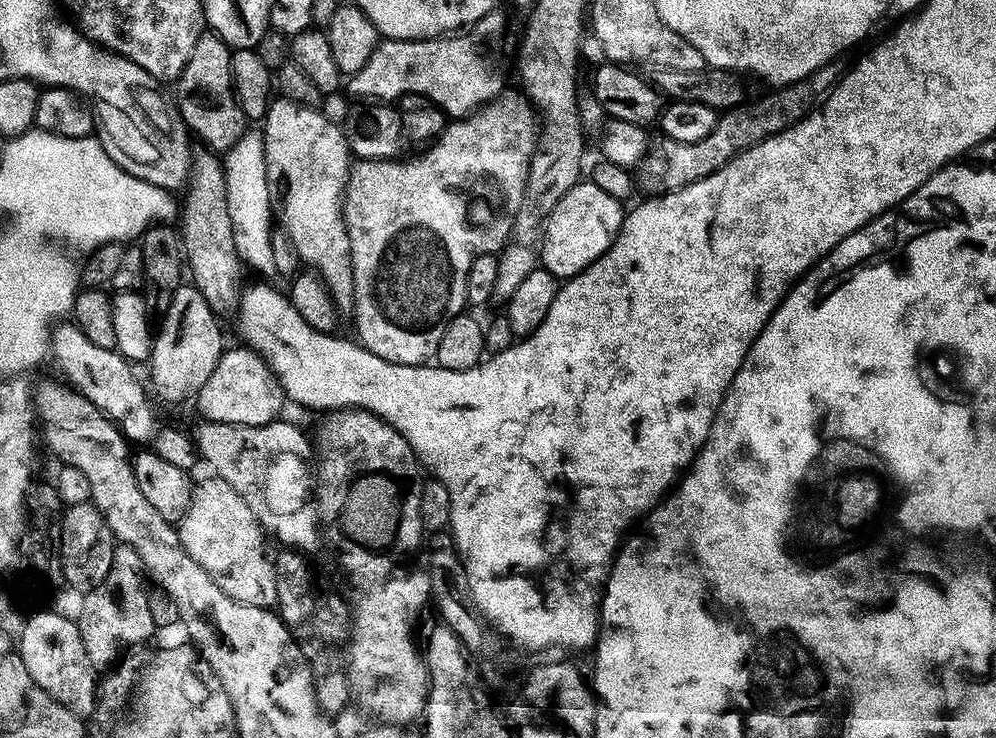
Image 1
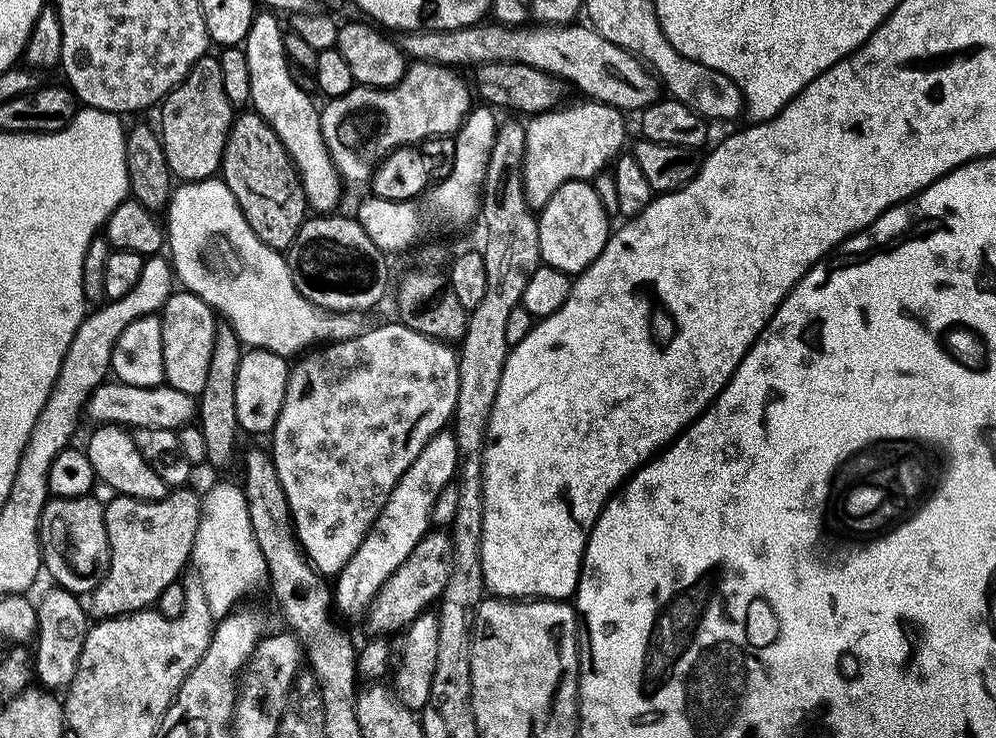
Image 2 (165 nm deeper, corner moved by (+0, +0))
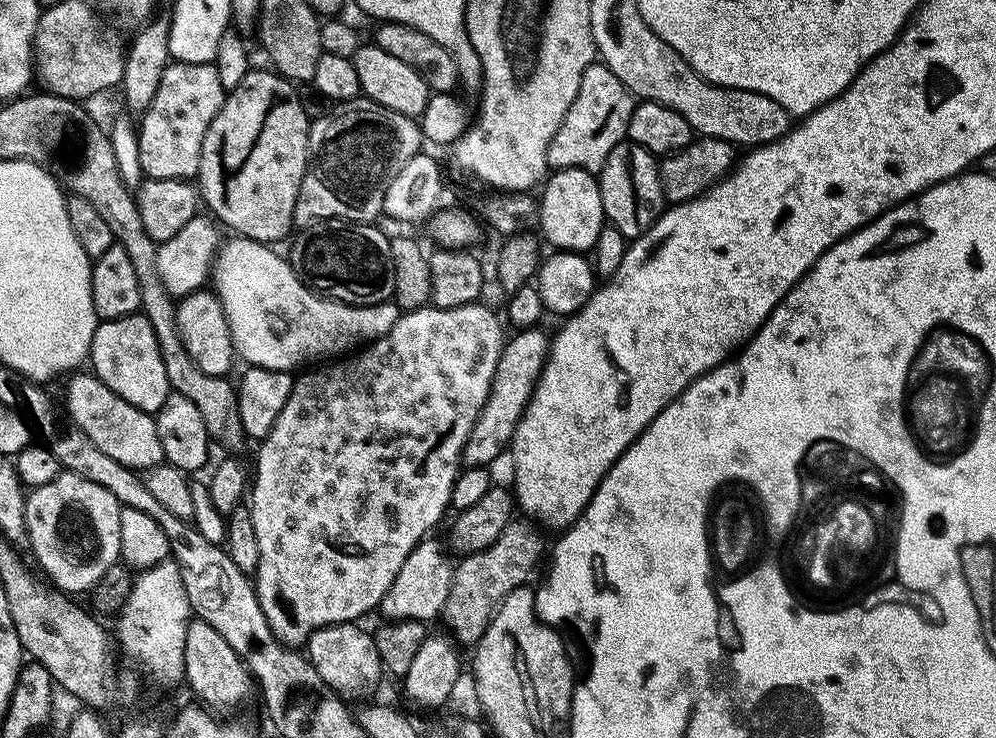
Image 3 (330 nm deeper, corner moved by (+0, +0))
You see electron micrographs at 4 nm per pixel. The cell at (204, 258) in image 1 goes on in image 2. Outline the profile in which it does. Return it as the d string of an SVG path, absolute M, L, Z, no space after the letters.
M224 322L216 329L214 358L210 360L210 378L206 378L206 390L198 398L198 426L206 434L208 464L216 468L228 468L236 460L236 432L241 431L238 422L238 366L246 348L230 323Z

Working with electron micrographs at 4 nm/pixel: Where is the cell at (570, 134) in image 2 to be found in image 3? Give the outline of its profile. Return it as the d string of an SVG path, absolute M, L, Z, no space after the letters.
M603 62L591 64L584 71L582 86L574 106L566 114L558 134L548 151L548 167L552 170L577 168L598 174L606 166L610 154L619 144L628 140L630 118L634 114L637 101L632 93L614 78L612 71Z

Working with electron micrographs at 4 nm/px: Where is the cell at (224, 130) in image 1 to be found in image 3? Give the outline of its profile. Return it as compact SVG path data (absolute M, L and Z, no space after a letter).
M169 63L150 110L138 124L142 170L149 180L195 181L202 166L202 142L222 110L226 93L215 63Z

